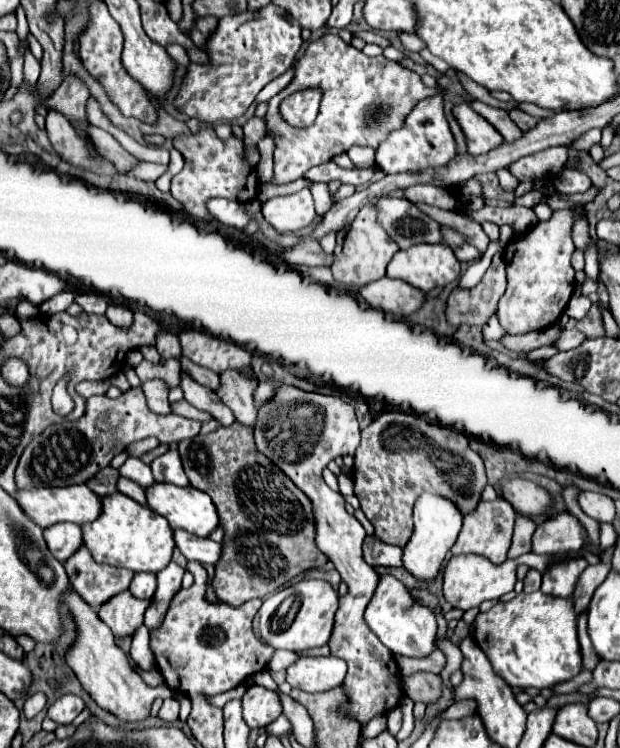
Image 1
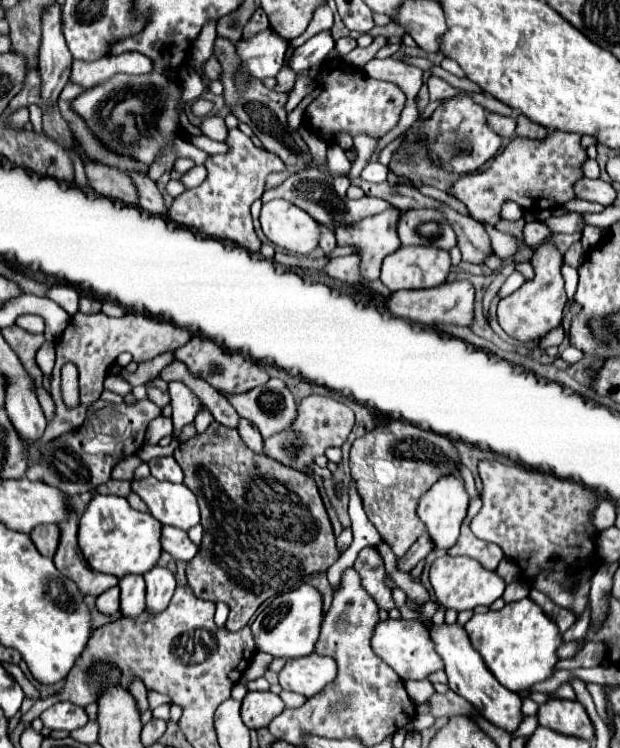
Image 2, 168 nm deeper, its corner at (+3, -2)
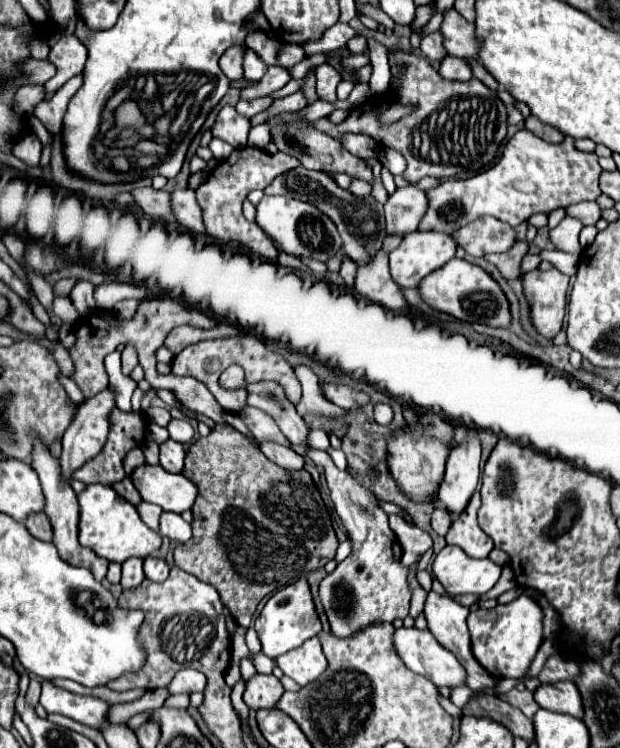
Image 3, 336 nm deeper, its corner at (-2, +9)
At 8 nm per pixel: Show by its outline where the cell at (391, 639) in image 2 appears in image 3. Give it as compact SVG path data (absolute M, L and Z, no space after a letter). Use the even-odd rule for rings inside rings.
M415 626L413 628L397 628L393 632L393 648L397 652L397 656L403 660L403 664L421 674L421 676L427 676L437 688L455 688L455 686L463 686L465 684L465 670L463 666L459 664L459 660L449 652L445 650L429 630L417 630Z

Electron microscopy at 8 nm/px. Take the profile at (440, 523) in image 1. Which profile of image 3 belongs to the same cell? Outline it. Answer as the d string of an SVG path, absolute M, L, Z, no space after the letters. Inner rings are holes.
M473 432L463 444L457 444L449 452L445 476L437 490L437 500L445 506L445 510L451 516L459 516L467 508L479 484L479 474L481 474L479 458L481 458L481 446Z

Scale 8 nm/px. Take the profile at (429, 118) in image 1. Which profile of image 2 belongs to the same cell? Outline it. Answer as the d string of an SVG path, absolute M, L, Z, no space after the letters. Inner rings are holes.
M432 75L428 79L428 89L430 89L430 101L436 101L436 99L448 99L448 97L454 97L454 93L458 93L456 87L448 85L444 79Z

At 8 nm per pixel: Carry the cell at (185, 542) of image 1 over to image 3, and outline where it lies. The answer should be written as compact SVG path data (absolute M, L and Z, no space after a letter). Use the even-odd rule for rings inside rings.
M163 512L161 514L161 536L167 536L175 542L187 542L193 536L191 524L187 524L179 514L173 512Z

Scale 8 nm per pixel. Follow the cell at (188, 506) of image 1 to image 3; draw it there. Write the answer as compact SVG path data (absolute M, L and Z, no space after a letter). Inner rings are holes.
M143 464L131 474L141 498L171 512L191 510L197 498L197 486L183 474L169 474L159 464Z

